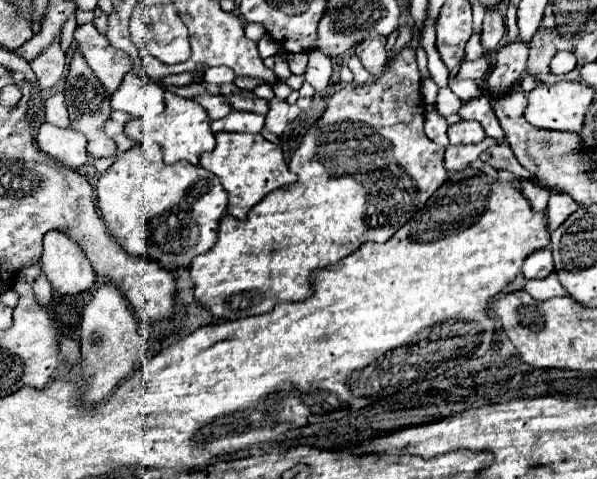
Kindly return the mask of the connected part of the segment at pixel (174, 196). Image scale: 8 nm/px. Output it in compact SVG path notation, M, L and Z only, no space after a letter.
M135 145L121 153L97 181L97 207L109 233L127 253L147 255L165 269L187 267L195 255L213 247L227 201L229 197L213 173L185 161L165 165L159 145Z

